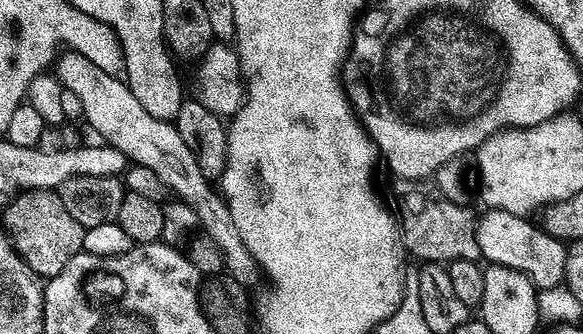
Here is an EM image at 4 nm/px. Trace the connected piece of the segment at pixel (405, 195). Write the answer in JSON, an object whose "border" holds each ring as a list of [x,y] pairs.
{"border":[[[404,183],[399,192],[397,223],[401,229],[404,249],[411,252],[420,262],[450,262],[469,259],[478,261],[481,246],[477,240],[477,216],[471,208],[462,208],[438,195],[426,196],[418,192],[416,185]]]}

